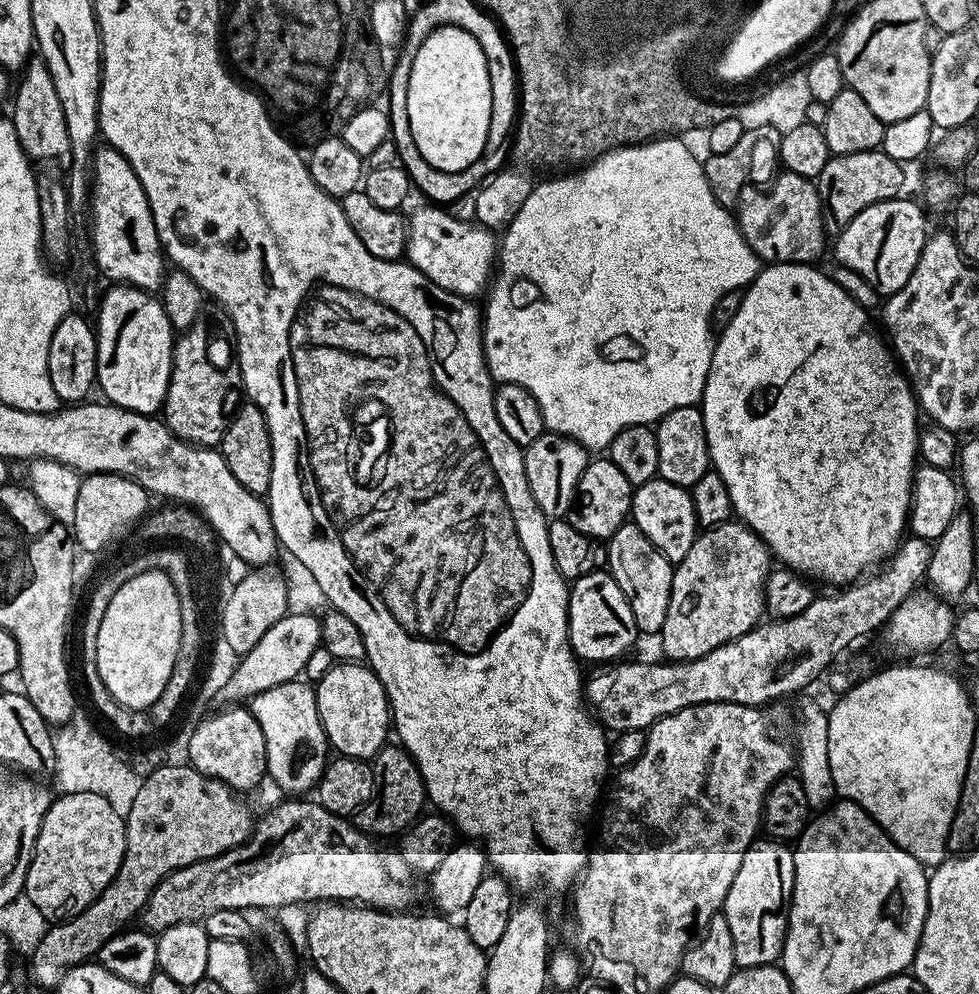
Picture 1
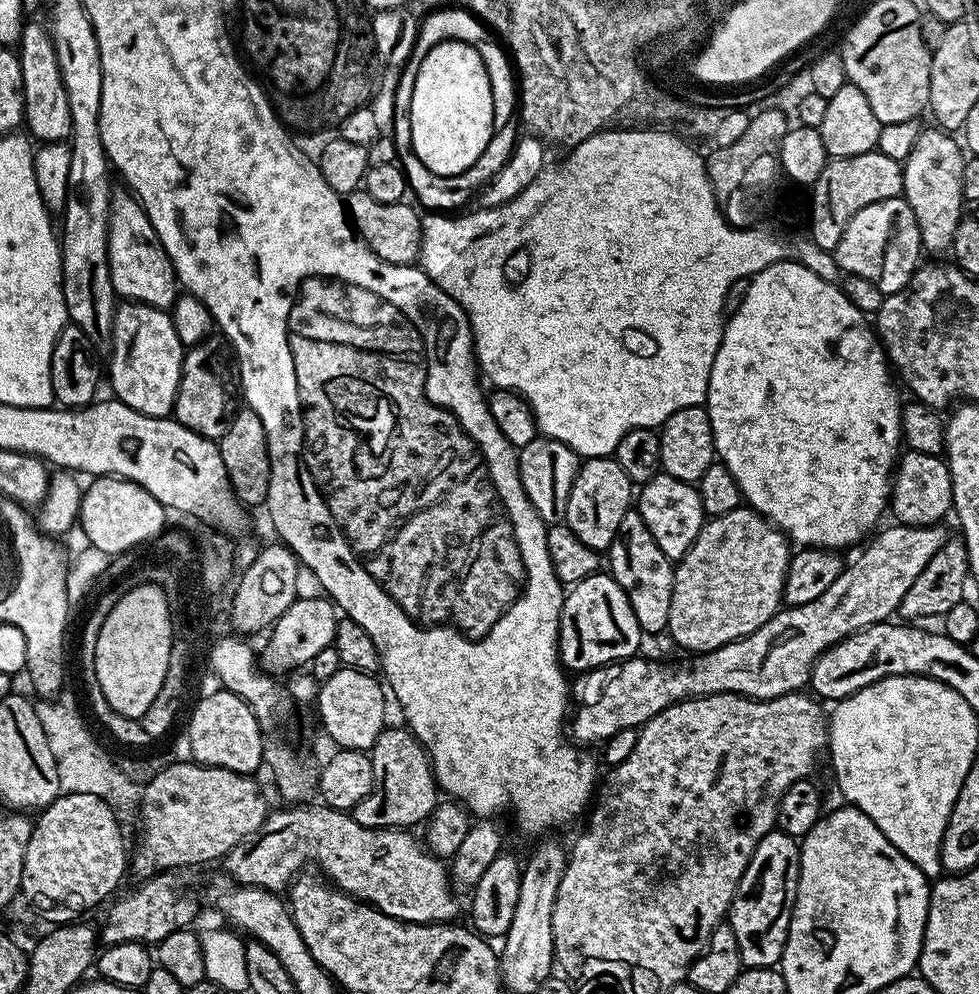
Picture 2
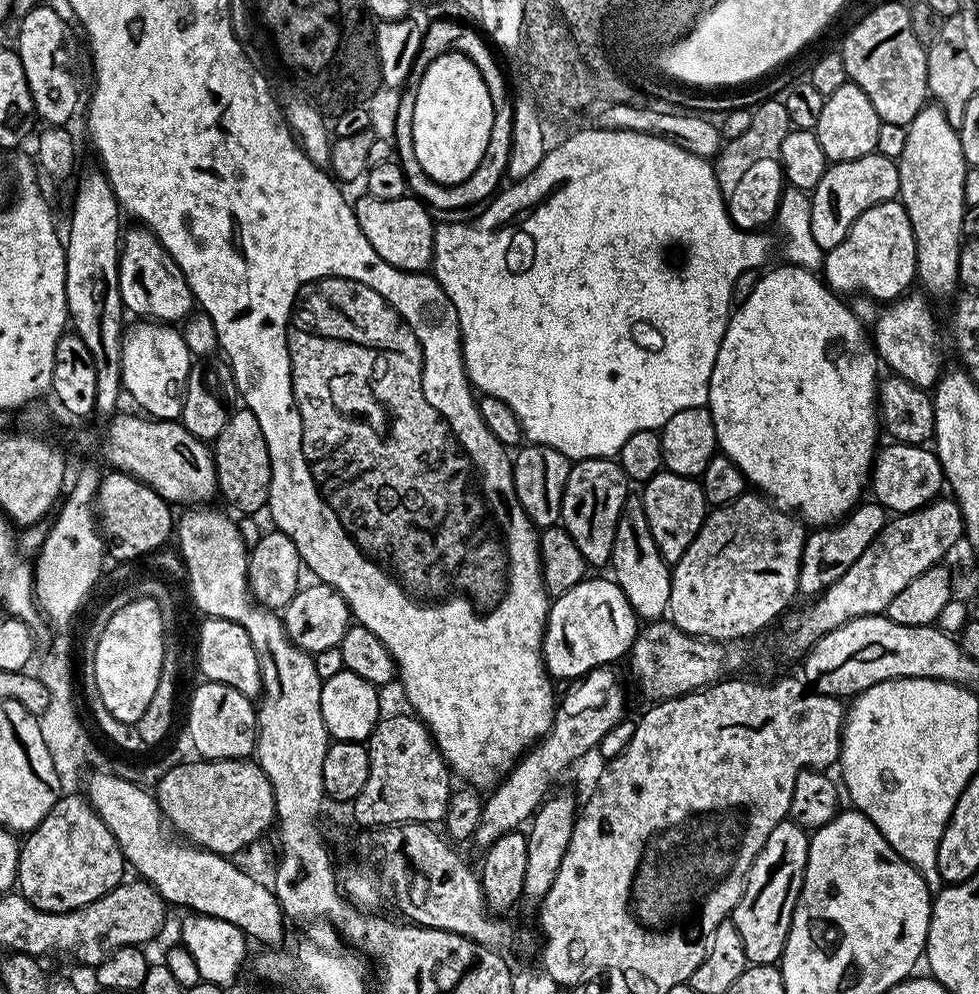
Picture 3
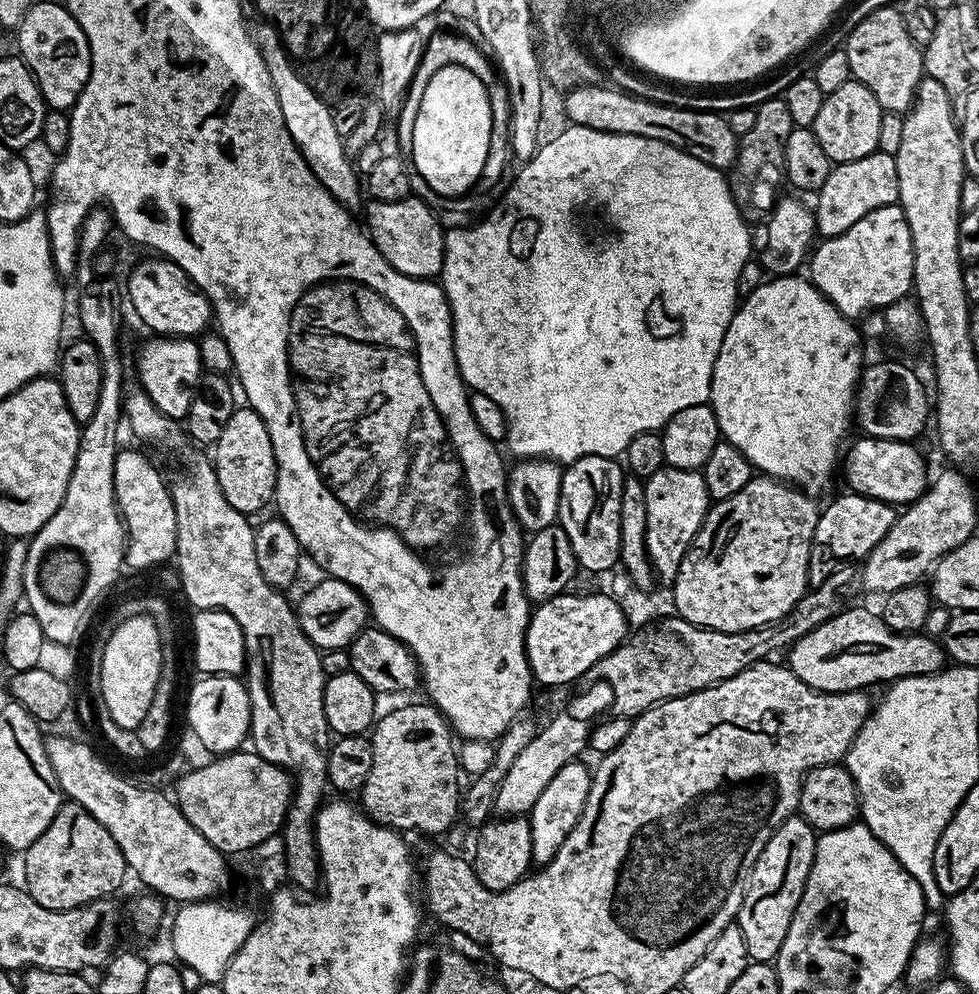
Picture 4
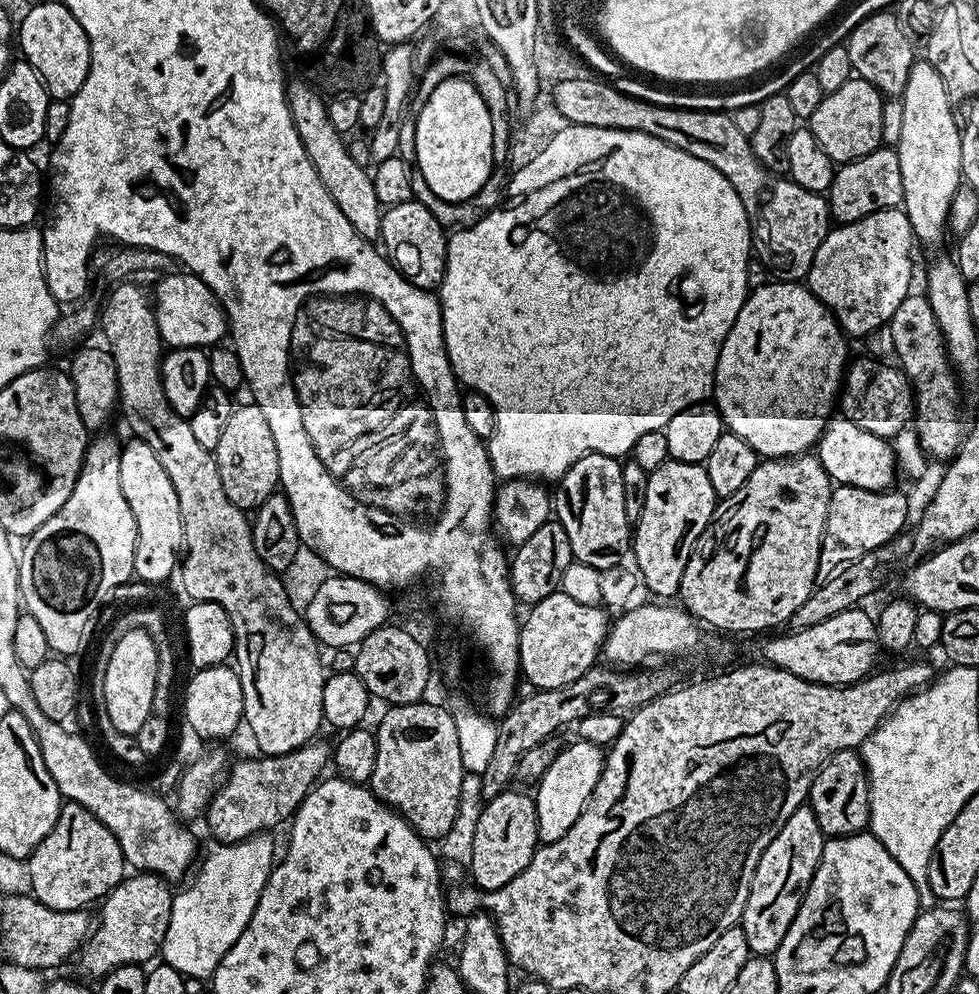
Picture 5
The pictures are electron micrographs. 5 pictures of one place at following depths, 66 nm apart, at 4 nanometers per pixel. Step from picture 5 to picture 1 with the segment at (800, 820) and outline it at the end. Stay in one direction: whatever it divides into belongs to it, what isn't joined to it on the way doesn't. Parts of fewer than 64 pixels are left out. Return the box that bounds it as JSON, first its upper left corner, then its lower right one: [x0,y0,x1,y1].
[722,838,793,969]

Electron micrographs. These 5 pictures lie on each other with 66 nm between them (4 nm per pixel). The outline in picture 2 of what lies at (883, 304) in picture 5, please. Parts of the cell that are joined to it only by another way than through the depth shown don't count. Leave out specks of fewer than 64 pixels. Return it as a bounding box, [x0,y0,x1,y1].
[834,196,922,294]

